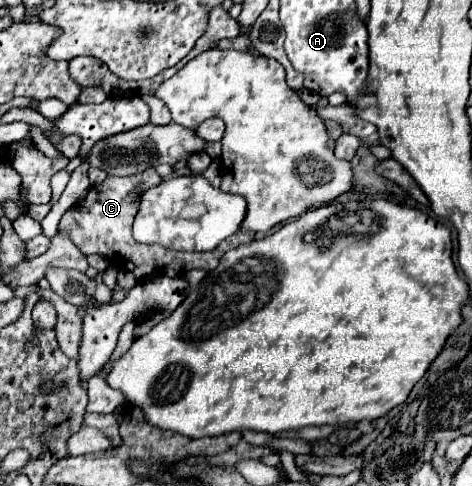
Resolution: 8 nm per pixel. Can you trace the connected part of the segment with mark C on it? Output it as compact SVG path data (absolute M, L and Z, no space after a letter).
M148 168L142 174L134 174L134 176L108 176L104 182L92 186L86 194L84 200L76 202L60 220L60 230L68 234L68 238L82 250L88 254L102 254L110 260L116 260L116 266L122 266L124 270L130 270L135 274L138 282L150 278L152 274L178 264L178 270L188 272L192 268L206 268L212 270L214 266L218 266L220 258L240 246L240 244L248 244L254 240L254 232L236 232L234 236L230 236L230 240L224 240L218 248L214 248L214 252L206 252L206 254L198 254L198 252L170 252L166 248L162 248L160 244L136 244L136 240L132 238L132 222L134 216L138 214L138 204L140 204L140 194L146 188L154 188L162 182L162 178L158 176L156 168Z

